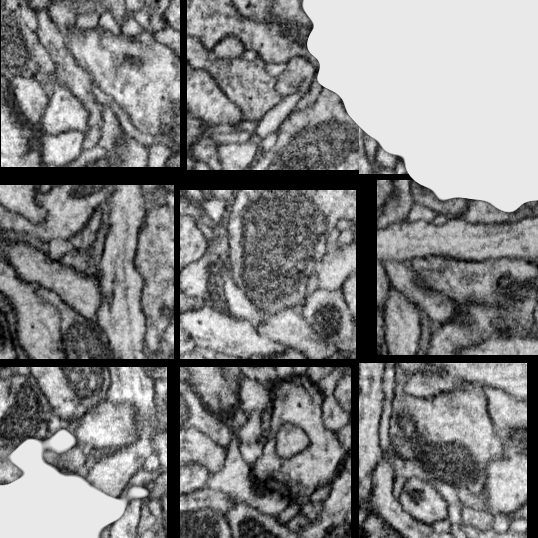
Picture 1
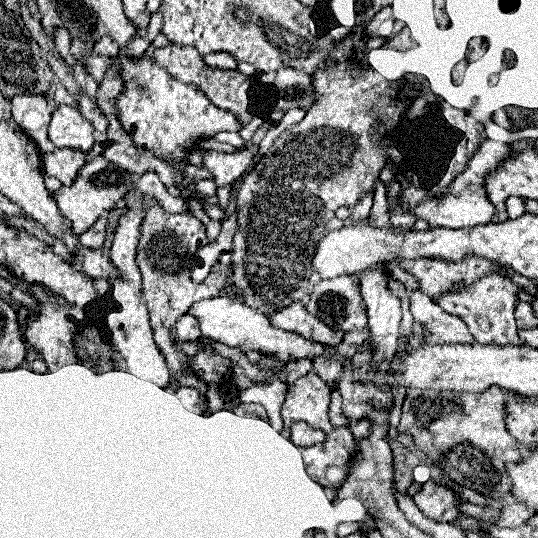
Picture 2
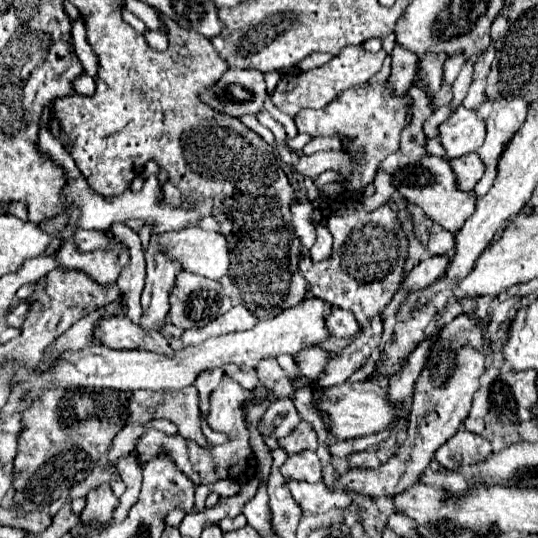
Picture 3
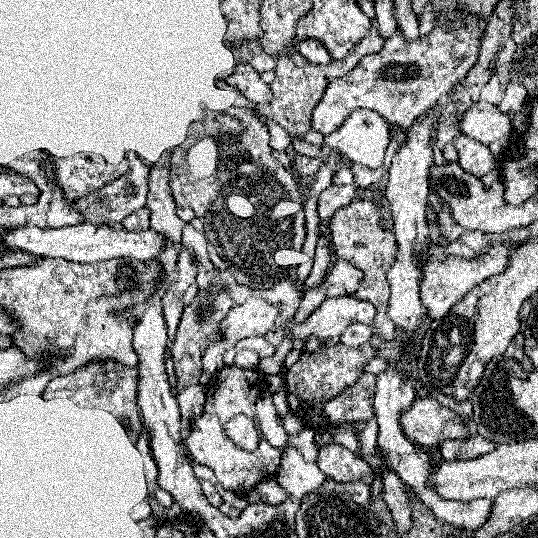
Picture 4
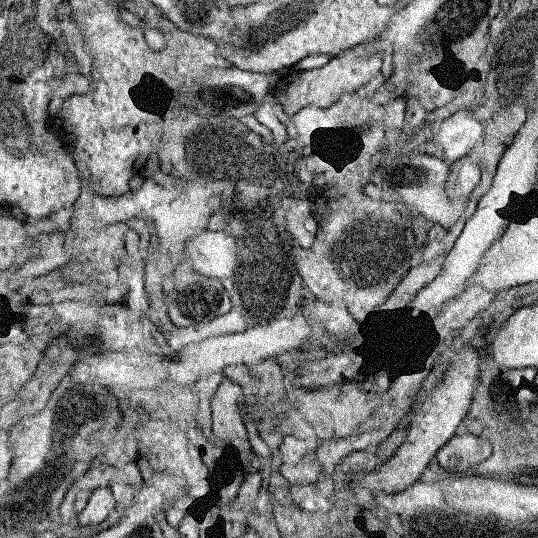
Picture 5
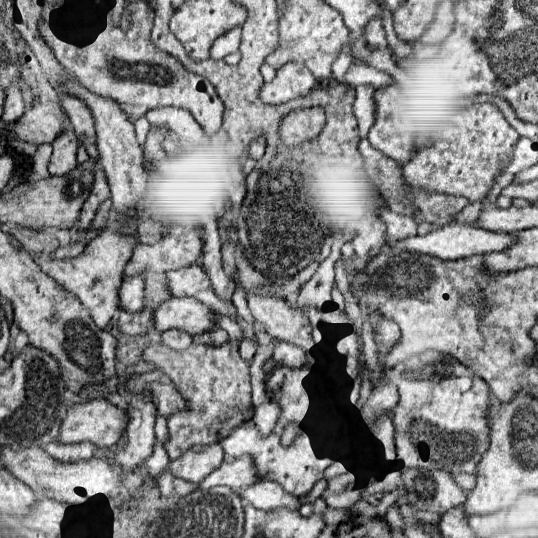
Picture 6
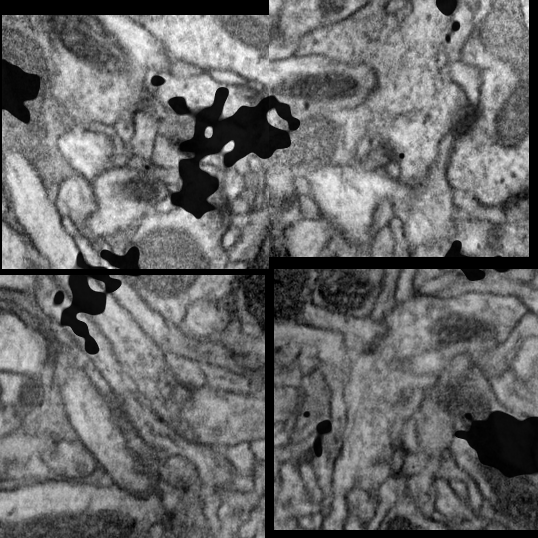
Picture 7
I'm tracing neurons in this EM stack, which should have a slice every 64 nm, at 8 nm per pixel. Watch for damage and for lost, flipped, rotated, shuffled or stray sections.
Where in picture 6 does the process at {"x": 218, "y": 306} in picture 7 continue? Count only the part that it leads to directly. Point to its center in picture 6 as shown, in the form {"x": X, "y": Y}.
{"x": 178, "y": 340}

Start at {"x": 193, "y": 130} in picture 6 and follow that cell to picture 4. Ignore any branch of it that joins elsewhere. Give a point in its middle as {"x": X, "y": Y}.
{"x": 363, "y": 139}

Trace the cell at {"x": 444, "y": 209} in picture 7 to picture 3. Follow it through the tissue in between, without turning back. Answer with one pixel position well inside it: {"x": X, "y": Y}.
{"x": 103, "y": 267}

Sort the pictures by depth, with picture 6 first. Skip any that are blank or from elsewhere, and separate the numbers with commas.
6, 4, 1, 2, 3, 5, 7

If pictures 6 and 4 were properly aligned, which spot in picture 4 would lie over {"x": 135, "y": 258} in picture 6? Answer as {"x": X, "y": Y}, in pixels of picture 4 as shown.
{"x": 402, "y": 258}

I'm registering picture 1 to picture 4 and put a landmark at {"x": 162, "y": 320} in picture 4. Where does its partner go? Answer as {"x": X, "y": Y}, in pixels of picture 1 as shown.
{"x": 393, "y": 316}

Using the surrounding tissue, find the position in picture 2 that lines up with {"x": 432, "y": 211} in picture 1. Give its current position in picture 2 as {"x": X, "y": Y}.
{"x": 414, "y": 215}

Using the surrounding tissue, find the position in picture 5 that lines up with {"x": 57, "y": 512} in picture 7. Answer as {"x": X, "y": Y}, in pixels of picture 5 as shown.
{"x": 475, "y": 507}

